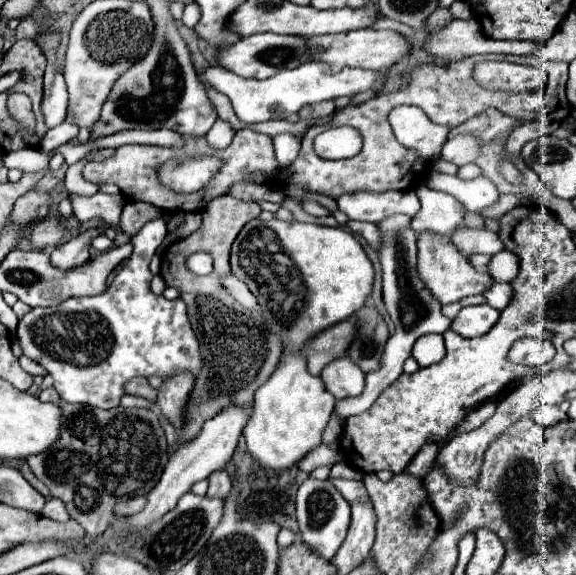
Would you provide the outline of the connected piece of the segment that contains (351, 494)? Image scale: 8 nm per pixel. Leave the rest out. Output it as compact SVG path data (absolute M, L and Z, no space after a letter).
M332 480L332 484L340 490L340 494L352 504L352 502L368 502L368 494L364 488L364 482L360 480Z

